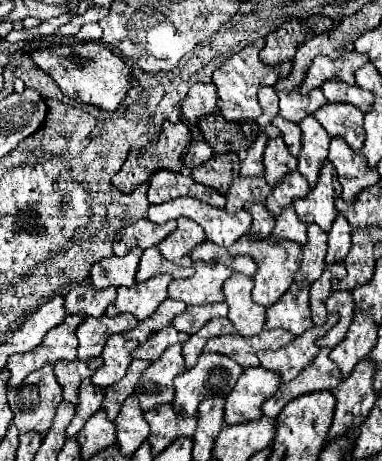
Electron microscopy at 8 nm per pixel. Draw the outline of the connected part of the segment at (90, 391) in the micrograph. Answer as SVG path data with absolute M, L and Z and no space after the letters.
M90 380L80 384L80 394L78 394L78 404L76 404L76 416L72 418L70 426L66 428L68 438L74 438L84 428L86 420L102 408L102 400L104 400L104 388L92 386Z

